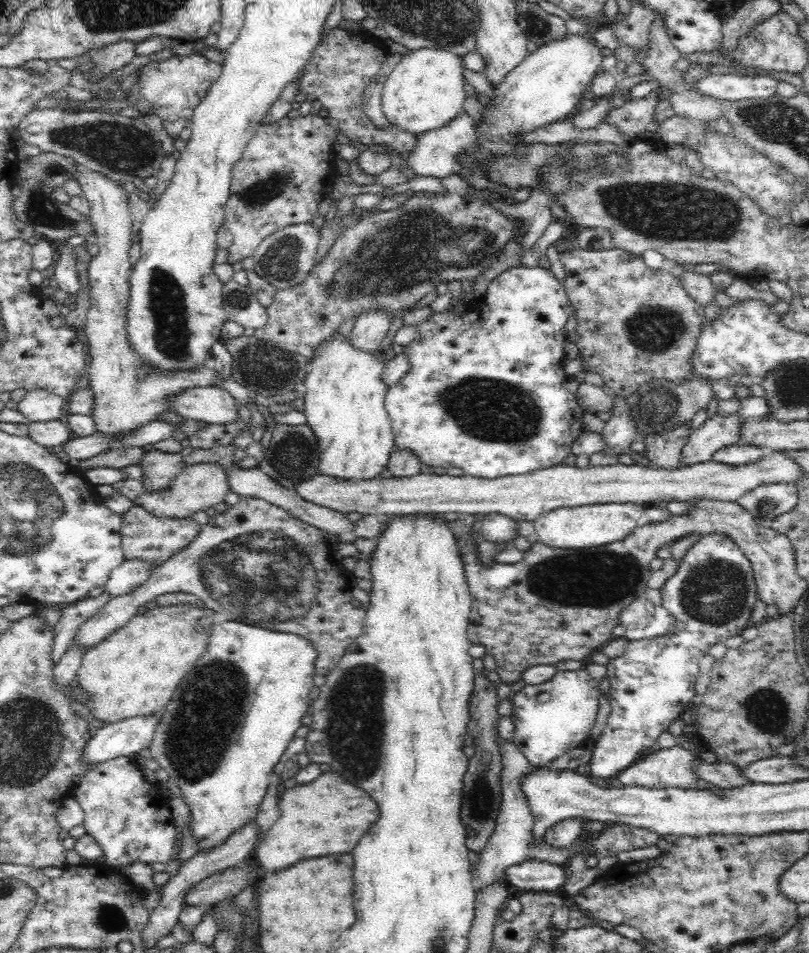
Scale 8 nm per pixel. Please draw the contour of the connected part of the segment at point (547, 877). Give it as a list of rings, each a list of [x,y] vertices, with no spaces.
[[[524,861],[505,870],[505,883],[518,888],[518,893],[533,891],[562,894],[566,882],[568,870],[565,865]]]

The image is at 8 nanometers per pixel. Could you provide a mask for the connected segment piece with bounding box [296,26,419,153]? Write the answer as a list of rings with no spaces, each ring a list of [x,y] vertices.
[[[342,26],[330,28],[324,34],[321,44],[314,50],[310,62],[300,72],[296,95],[313,94],[316,100],[320,100],[321,106],[328,110],[327,116],[338,120],[341,134],[352,142],[360,142],[368,146],[388,144],[400,153],[411,153],[417,147],[418,134],[393,124],[378,128],[364,112],[363,96],[366,87],[380,70],[381,64],[386,61],[388,53],[383,42],[367,32],[352,34]]]

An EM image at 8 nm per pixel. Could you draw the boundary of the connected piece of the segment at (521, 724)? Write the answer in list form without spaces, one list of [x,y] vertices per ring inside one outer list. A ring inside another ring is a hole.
[[[585,669],[557,671],[549,680],[524,685],[512,696],[512,724],[514,736],[511,741],[535,767],[548,767],[556,758],[568,751],[582,746],[590,738],[590,730],[598,714],[600,698],[598,681],[593,679]],[[540,692],[548,692],[550,700],[538,703],[534,698]]]

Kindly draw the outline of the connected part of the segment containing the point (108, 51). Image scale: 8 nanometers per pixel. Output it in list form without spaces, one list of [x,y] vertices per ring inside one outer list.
[[[120,40],[108,44],[106,47],[95,49],[92,52],[95,65],[93,76],[104,78],[112,70],[118,70],[118,68],[128,65],[137,56],[135,45],[136,43],[132,41]]]

